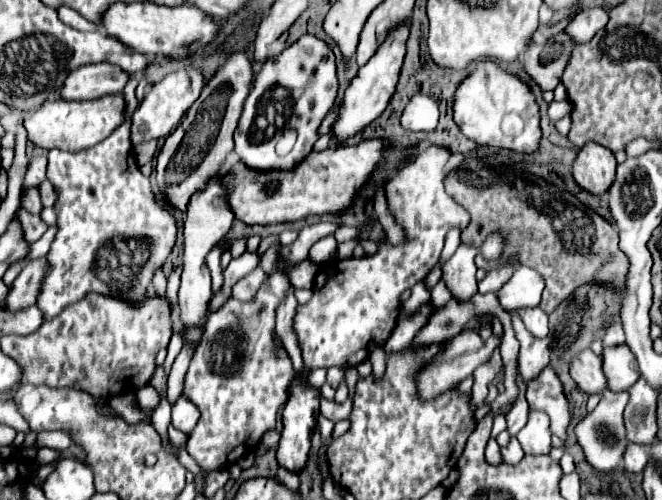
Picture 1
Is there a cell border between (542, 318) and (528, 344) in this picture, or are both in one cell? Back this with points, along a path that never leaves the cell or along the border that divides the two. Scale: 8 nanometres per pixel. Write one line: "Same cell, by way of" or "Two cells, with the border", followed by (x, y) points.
Two cells, with the border (516, 311), (519, 315), (519, 318), (521, 318), (522, 323), (526, 326), (526, 329), (530, 331), (530, 333), (535, 338), (547, 338)

